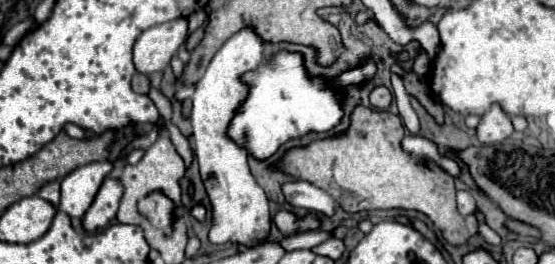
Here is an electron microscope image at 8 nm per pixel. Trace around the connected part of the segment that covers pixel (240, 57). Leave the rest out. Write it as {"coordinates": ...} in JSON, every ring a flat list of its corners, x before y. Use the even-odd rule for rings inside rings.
{"coordinates":[[245,26,219,48,211,64,207,66,205,76,197,82,197,88,193,94,191,122,195,132,201,178,213,210,213,226,209,232,209,240,213,244,239,242,243,246,255,246,259,244,259,240,263,240,269,234,269,228,271,228,269,200,263,188,253,180,249,172,247,152,227,136,227,126,237,106,245,100,245,94,247,94,247,86,241,82,241,76,247,70,255,70,261,58,263,58,263,40,257,36,253,26],[211,72,213,72,213,78,217,78,215,84,223,84,223,86,211,88]]}

